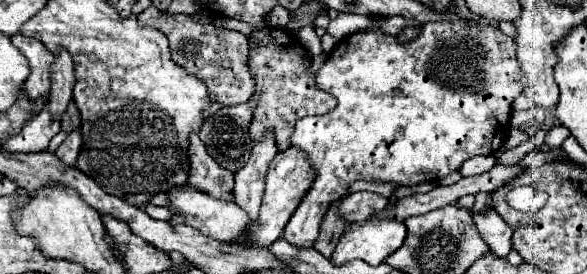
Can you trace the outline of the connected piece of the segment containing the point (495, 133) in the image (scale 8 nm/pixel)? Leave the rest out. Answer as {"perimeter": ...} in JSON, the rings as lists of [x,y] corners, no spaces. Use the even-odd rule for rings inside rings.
{"perimeter":[[[457,18],[457,20],[449,20],[449,22],[429,22],[429,24],[423,24],[423,30],[419,32],[419,36],[413,42],[409,42],[409,44],[399,44],[395,40],[395,36],[385,36],[377,28],[379,28],[379,24],[375,20],[367,30],[343,38],[333,48],[333,52],[329,54],[327,62],[317,72],[317,88],[323,90],[323,92],[329,92],[331,96],[335,96],[339,104],[337,104],[335,110],[331,110],[331,112],[327,112],[323,116],[305,116],[305,118],[297,120],[297,124],[293,128],[291,146],[295,146],[297,150],[301,150],[307,156],[307,160],[309,160],[309,164],[313,168],[313,174],[315,174],[309,192],[303,196],[301,204],[293,212],[293,216],[287,222],[285,232],[283,232],[283,238],[287,242],[295,244],[295,246],[305,246],[305,248],[313,246],[313,242],[319,236],[319,224],[321,224],[323,214],[327,212],[327,208],[329,208],[329,204],[333,200],[341,198],[347,192],[347,188],[349,188],[351,182],[355,182],[355,180],[381,180],[381,182],[395,182],[395,184],[403,184],[403,186],[411,186],[415,182],[435,182],[435,180],[447,176],[449,172],[459,170],[461,164],[465,160],[473,158],[473,156],[497,152],[503,146],[503,142],[505,142],[505,138],[509,134],[511,104],[523,92],[523,88],[527,86],[527,78],[523,76],[523,70],[521,70],[519,60],[517,60],[513,38],[509,38],[507,34],[503,34],[493,24],[479,22],[479,20],[467,20],[467,18]]]}

